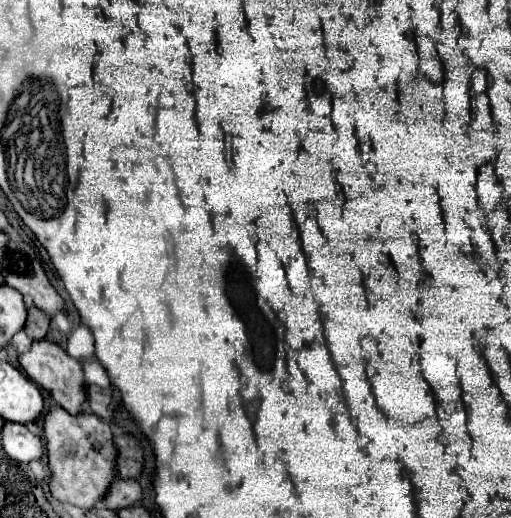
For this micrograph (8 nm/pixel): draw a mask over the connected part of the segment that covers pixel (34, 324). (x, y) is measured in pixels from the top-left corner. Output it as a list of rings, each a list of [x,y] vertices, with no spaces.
[[[36,307],[28,309],[28,321],[26,321],[24,331],[32,341],[42,341],[48,333],[48,325],[50,325],[50,317],[46,313],[42,313]]]

